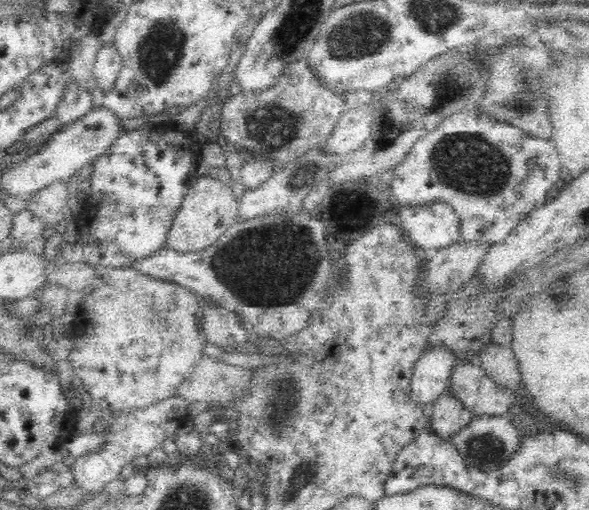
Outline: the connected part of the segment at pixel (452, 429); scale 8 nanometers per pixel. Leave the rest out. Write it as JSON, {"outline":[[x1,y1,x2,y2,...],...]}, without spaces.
{"outline":[[445,390,432,404,429,430,442,439,450,441,450,437,474,419,473,413,451,392]]}

